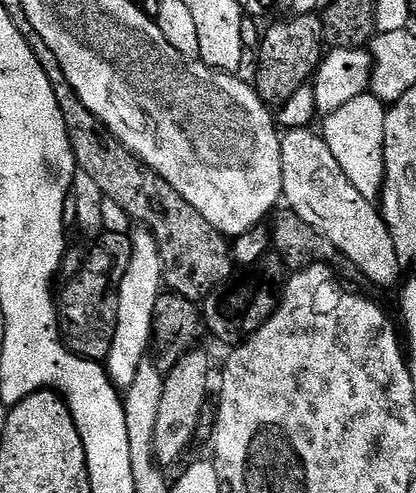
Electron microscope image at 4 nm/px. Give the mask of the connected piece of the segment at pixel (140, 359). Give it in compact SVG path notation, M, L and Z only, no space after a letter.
M145 228L135 229L131 233L130 263L126 274L122 276L118 294L118 326L114 330L114 346L110 346L110 354L106 361L108 376L117 389L126 390L134 386L134 377L138 374L138 366L146 362L147 354L153 347L152 323L154 322L154 306L162 294L164 283L164 267L161 252L152 232Z

